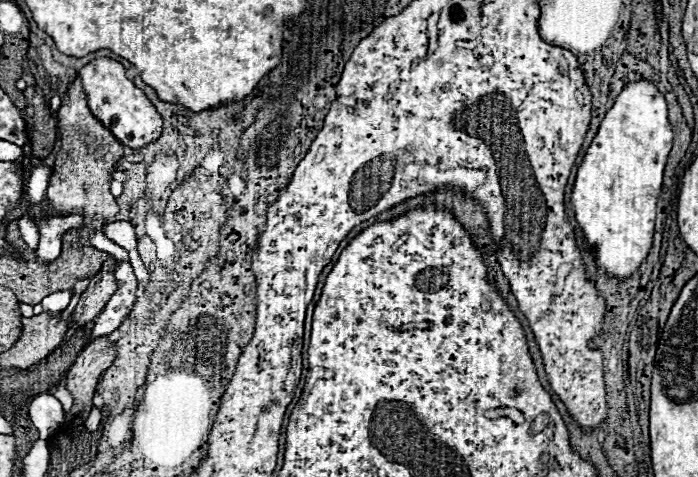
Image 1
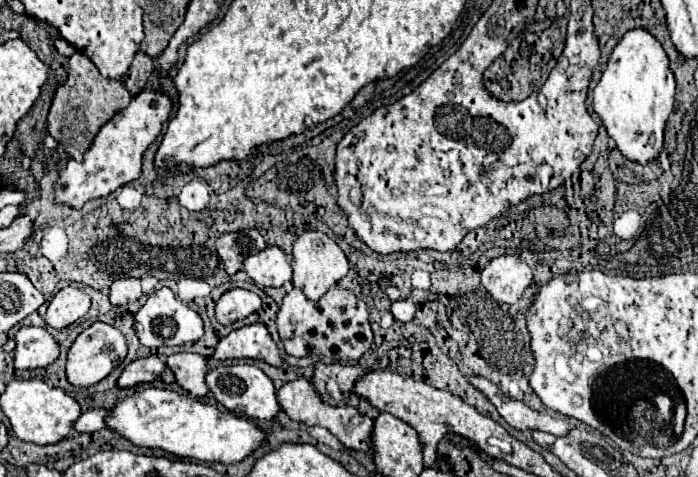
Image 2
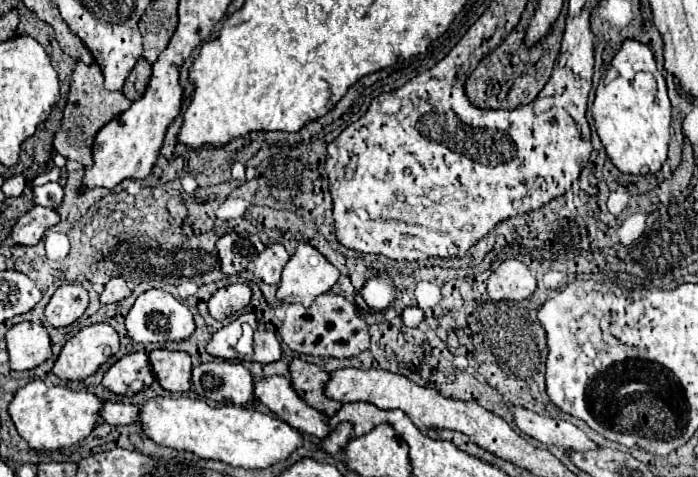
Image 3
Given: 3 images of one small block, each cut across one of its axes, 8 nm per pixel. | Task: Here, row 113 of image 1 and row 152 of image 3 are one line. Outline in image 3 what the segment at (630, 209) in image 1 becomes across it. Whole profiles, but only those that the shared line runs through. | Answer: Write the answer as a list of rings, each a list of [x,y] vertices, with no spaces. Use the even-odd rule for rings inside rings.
[[[624,40],[612,58],[612,66],[618,70],[618,76],[610,82],[606,82],[606,76],[600,78],[592,104],[596,132],[608,158],[620,172],[654,174],[666,162],[670,142],[672,116],[666,80],[656,66],[654,50],[638,40]]]

